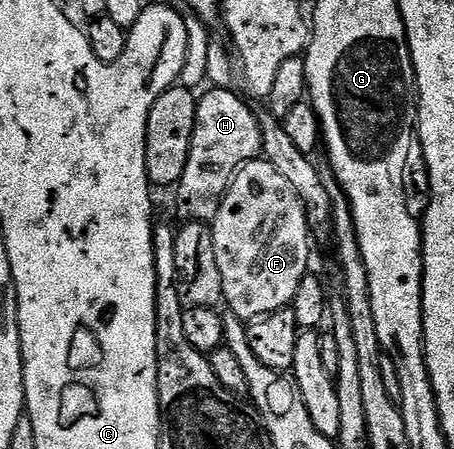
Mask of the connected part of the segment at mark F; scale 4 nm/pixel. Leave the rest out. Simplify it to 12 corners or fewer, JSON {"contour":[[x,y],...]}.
{"contour":[[265,160],[215,221],[223,302],[288,309],[309,272],[305,208]]}

